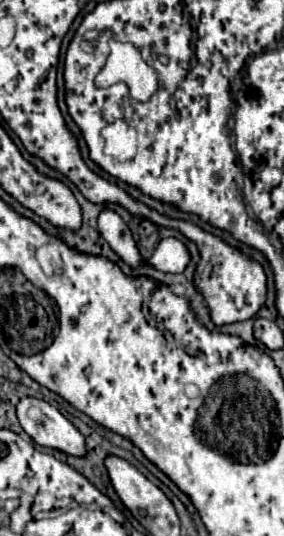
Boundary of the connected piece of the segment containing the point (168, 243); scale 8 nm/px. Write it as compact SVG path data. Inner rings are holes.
M166 237L158 243L158 249L148 263L154 267L164 267L166 273L182 273L190 263L190 253L180 239Z

